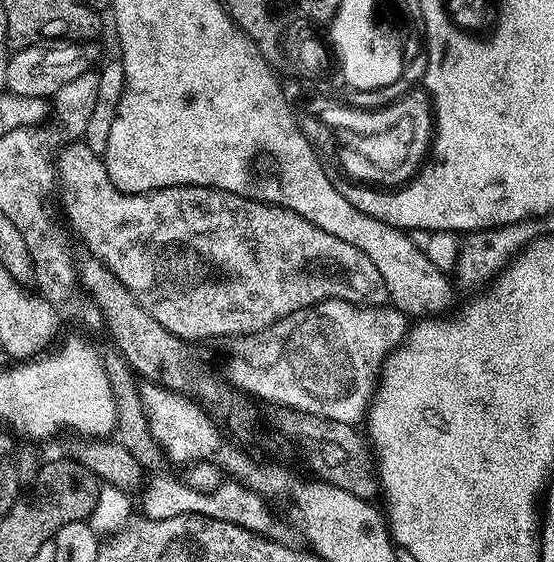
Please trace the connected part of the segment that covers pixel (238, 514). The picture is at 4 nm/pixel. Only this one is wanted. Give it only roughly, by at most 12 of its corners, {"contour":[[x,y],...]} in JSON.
{"contour":[[176,478],[143,490],[144,519],[194,514],[260,536],[275,518],[238,480],[209,491]]}

